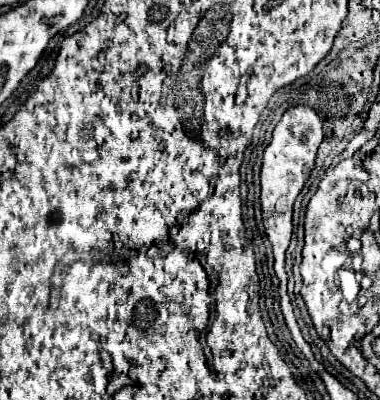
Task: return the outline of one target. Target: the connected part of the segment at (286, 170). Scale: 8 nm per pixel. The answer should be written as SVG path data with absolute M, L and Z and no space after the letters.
M305 104L291 106L281 116L279 124L273 130L273 140L265 148L263 154L263 166L261 166L261 208L263 208L263 224L267 230L267 236L273 244L275 254L275 274L279 276L279 294L281 294L281 310L283 316L295 316L289 294L287 294L287 274L285 274L285 252L291 240L293 224L293 202L301 188L305 186L311 168L315 166L315 156L319 150L319 144L323 142L323 124L319 114Z

